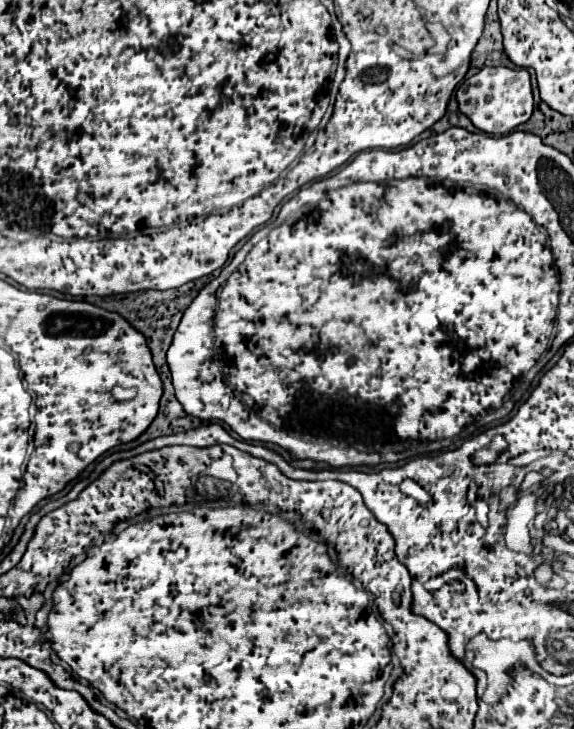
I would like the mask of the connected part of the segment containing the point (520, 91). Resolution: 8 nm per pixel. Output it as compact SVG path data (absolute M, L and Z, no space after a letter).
M483 68L479 74L463 80L457 88L459 110L485 134L503 136L513 132L519 124L527 122L533 112L533 94L531 94L531 76L527 70L511 68Z

